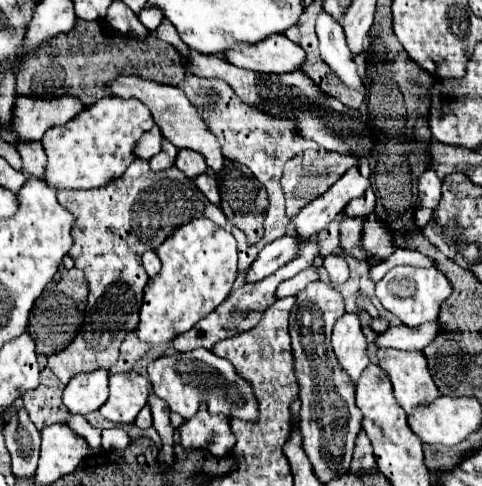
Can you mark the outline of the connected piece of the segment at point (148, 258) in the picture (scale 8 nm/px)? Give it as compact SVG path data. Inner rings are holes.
M147 250L147 252L143 254L143 268L147 270L149 278L153 278L155 274L159 274L161 262L159 262L159 258L157 258L157 254L155 254L153 250Z

